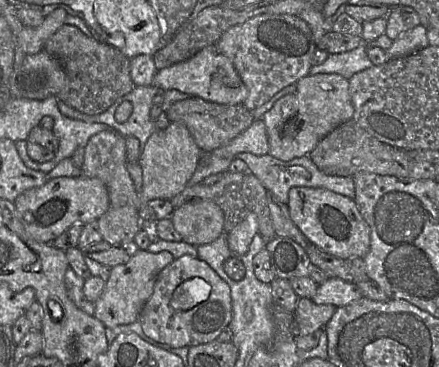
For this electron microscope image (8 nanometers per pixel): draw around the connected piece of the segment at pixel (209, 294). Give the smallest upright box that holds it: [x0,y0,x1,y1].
[138,255,232,348]

